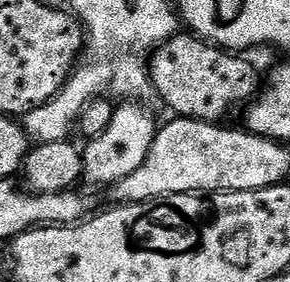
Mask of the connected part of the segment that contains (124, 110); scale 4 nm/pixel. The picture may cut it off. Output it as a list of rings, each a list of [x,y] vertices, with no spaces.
[[[125,101],[122,107],[118,106],[111,117],[111,125],[107,125],[107,129],[103,129],[103,133],[99,133],[95,138],[88,140],[83,147],[81,160],[83,161],[83,179],[84,182],[94,183],[97,187],[112,188],[114,183],[123,181],[123,177],[131,177],[131,173],[135,173],[135,169],[139,169],[139,165],[143,165],[143,161],[147,161],[147,153],[151,153],[151,145],[155,141],[159,130],[159,123],[153,120],[153,115],[145,107],[140,107],[140,102]]]

